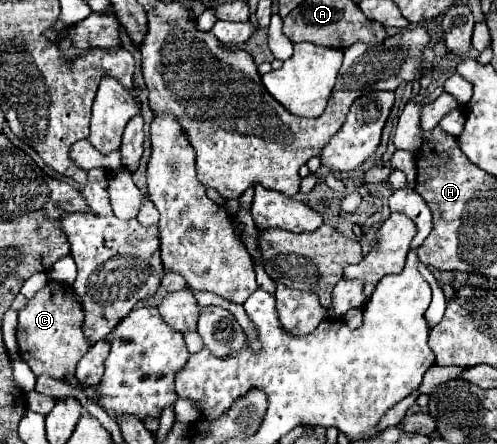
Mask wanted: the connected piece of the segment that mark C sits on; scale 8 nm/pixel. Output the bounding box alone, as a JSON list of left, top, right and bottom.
[17,282,89,378]

